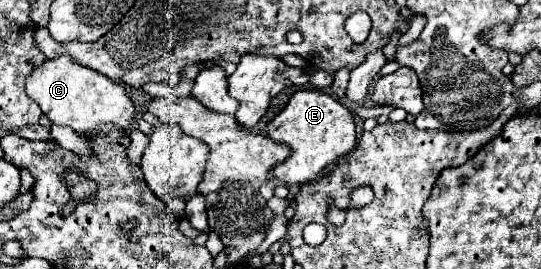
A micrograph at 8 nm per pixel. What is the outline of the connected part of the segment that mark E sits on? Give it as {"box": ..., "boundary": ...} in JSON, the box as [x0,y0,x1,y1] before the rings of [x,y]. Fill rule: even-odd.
{"box":[267,89,357,185],"boundary":[[[301,89],[293,93],[279,115],[269,121],[267,135],[291,149],[291,155],[275,169],[271,169],[271,175],[287,185],[303,185],[315,181],[329,163],[349,153],[355,147],[357,139],[351,111],[329,93],[319,89]]]}

